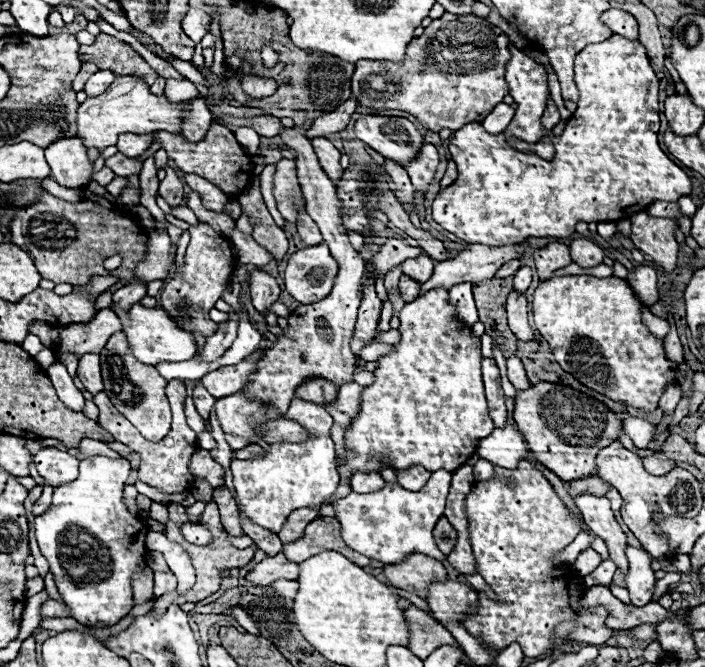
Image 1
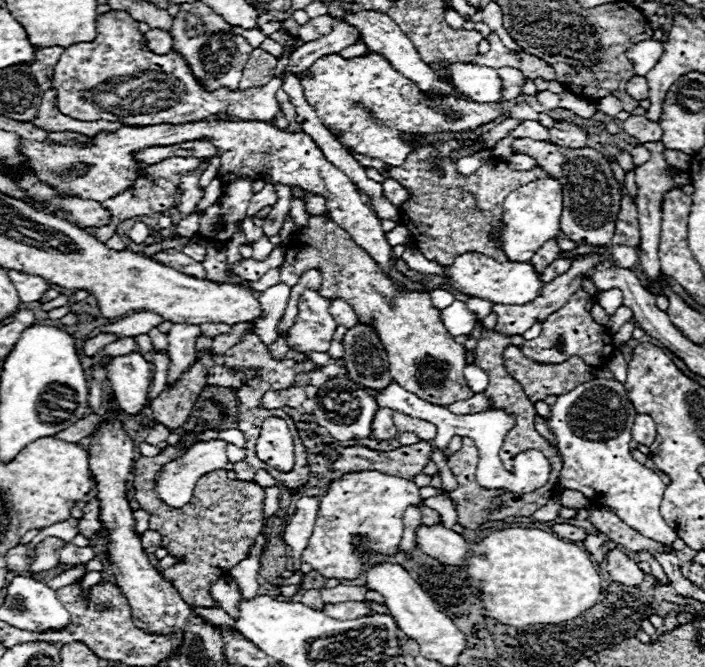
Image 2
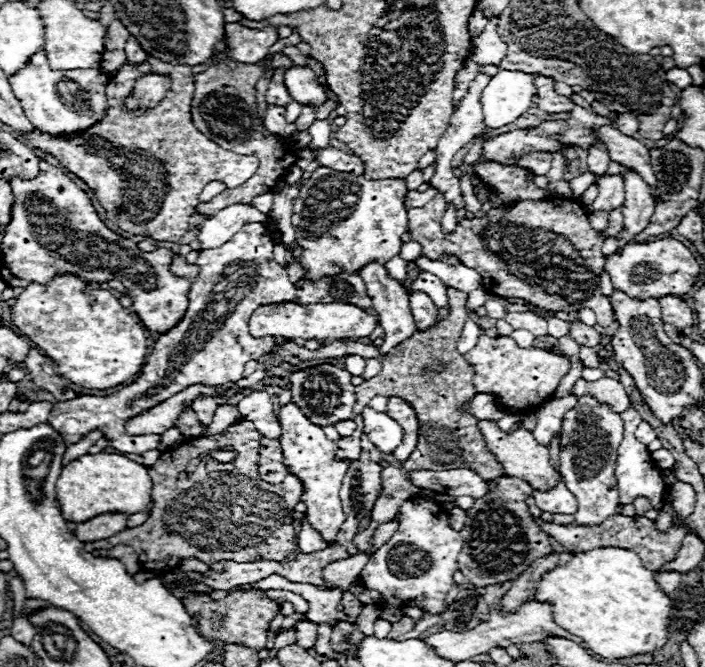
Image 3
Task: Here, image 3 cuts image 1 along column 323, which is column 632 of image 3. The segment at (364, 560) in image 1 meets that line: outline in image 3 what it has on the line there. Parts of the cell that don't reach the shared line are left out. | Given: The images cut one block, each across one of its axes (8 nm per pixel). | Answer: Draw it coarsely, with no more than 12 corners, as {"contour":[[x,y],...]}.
{"contour":[[644,516],[560,526],[534,518],[570,554],[626,548],[658,570],[688,530],[660,534]]}

